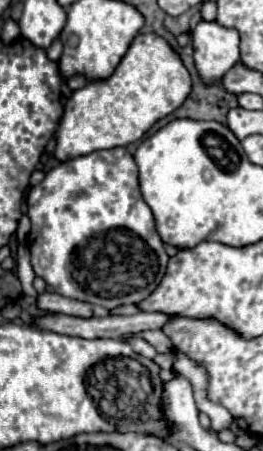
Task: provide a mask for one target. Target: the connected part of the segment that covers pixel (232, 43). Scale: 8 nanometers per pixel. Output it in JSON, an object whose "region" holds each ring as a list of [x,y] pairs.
{"region":[[[201,21],[193,31],[195,65],[203,83],[213,85],[241,61],[239,57],[239,33],[235,29],[221,27],[217,21]]]}

